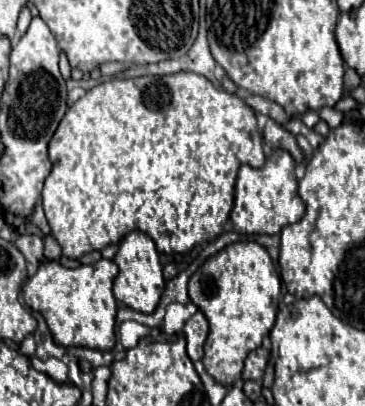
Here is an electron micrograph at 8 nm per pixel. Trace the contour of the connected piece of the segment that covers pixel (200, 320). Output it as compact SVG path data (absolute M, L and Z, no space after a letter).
M197 310L183 326L183 336L187 342L187 354L191 360L201 360L203 358L203 344L209 332L209 324L207 318Z

